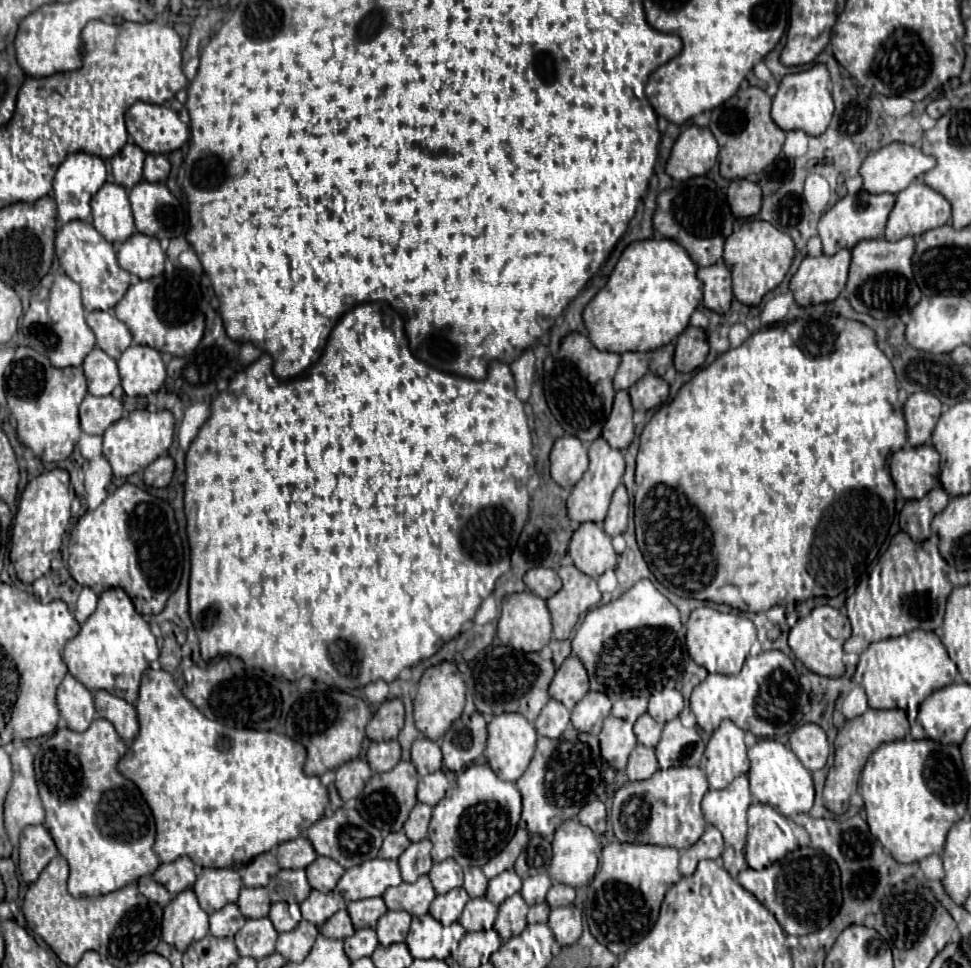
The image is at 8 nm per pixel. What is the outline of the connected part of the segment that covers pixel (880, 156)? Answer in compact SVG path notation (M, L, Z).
M890 143L874 153L870 153L862 167L860 167L860 175L864 181L864 189L868 193L900 193L902 189L906 189L914 179L918 179L920 175L924 175L926 171L930 171L936 165L934 157L924 155L920 149L906 145L906 143Z

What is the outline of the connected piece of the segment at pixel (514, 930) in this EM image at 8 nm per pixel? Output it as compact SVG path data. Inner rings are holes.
M520 893L502 901L498 907L496 923L494 923L494 929L498 931L500 939L508 941L510 937L520 935L522 929L526 927L526 915L528 915L528 905Z

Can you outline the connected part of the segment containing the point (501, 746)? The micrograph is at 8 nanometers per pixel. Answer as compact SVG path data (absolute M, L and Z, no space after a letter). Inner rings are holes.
M496 715L488 725L488 745L484 751L490 769L504 781L516 781L530 764L540 737L524 715Z

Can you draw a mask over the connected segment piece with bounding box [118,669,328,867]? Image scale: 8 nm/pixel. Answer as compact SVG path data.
M146 669L136 703L140 733L128 753L118 761L118 771L142 791L156 823L154 851L162 863L182 855L200 867L242 867L260 853L296 839L316 823L328 805L328 791L318 777L304 775L306 749L274 731L232 729L206 719L178 689L166 671Z

